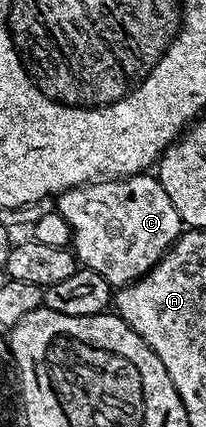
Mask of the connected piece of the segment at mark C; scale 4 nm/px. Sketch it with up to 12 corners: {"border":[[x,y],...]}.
{"border":[[154,175],[122,205],[65,210],[72,252],[111,287],[149,273],[184,232]]}

